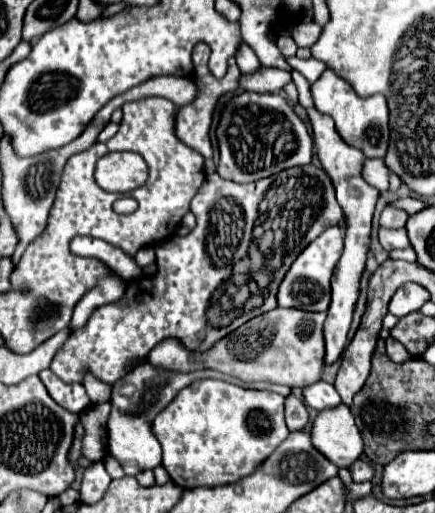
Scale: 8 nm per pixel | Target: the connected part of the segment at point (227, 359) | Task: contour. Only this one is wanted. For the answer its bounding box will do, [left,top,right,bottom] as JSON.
[147,307,325,387]

